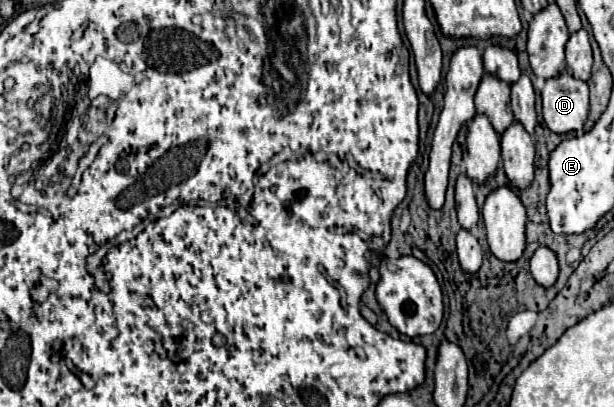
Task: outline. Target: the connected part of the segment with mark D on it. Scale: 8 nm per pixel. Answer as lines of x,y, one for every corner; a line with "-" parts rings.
569,68
545,80
541,98
543,118
551,132
563,134
583,128
589,112
589,88
583,80
575,80

